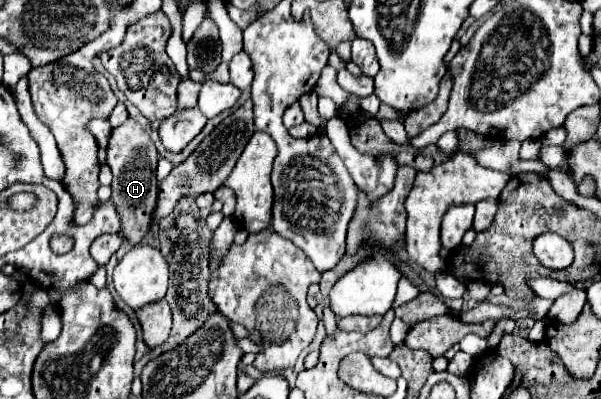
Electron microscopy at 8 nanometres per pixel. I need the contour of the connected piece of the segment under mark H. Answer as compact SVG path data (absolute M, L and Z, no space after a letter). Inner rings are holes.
M128 117L120 127L112 129L110 143L106 147L106 165L110 165L114 173L112 203L116 205L122 219L122 237L132 241L134 245L140 243L140 239L146 235L152 223L152 213L158 197L156 161L158 161L158 151L150 135L132 117Z

